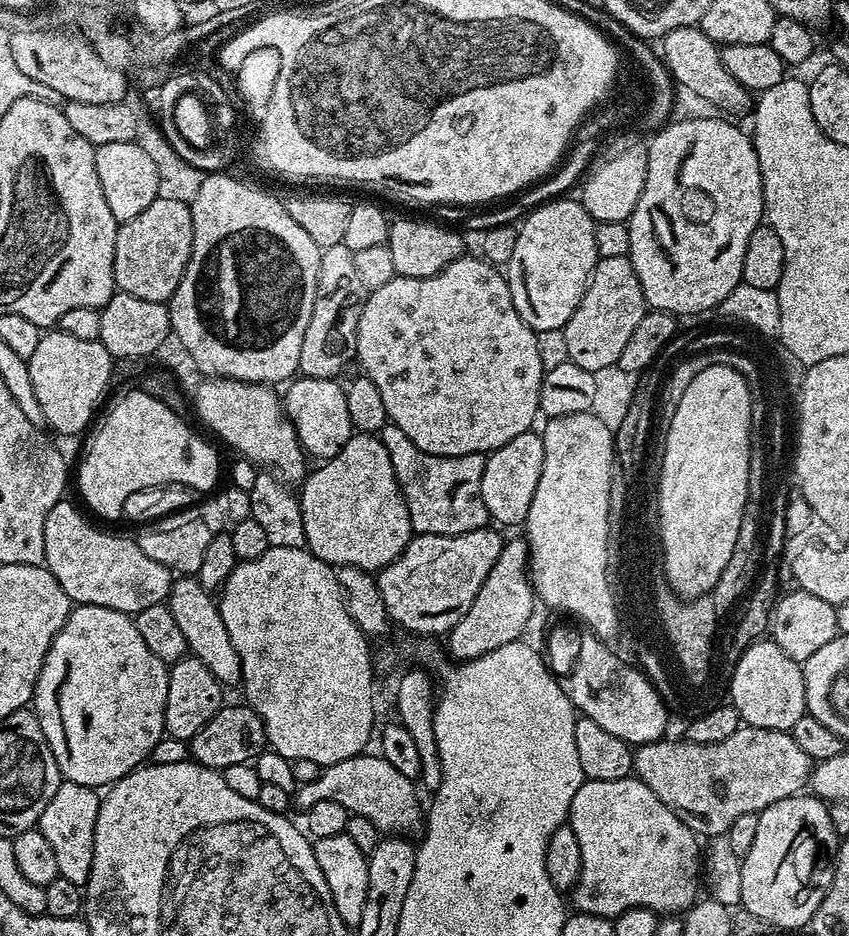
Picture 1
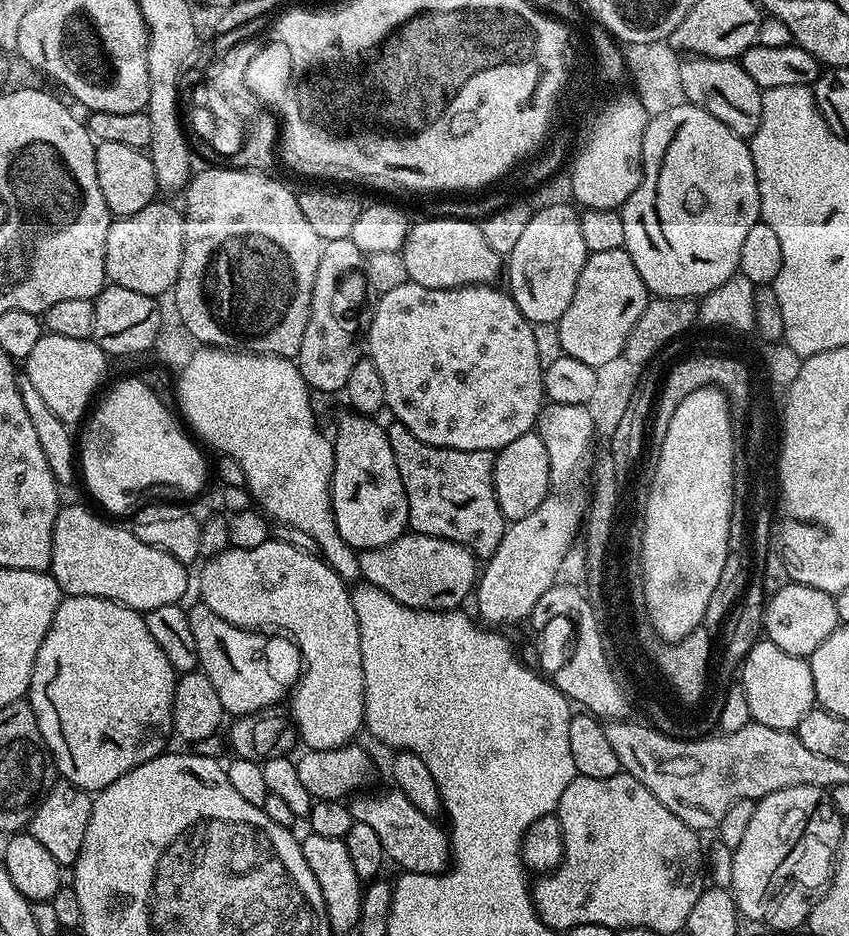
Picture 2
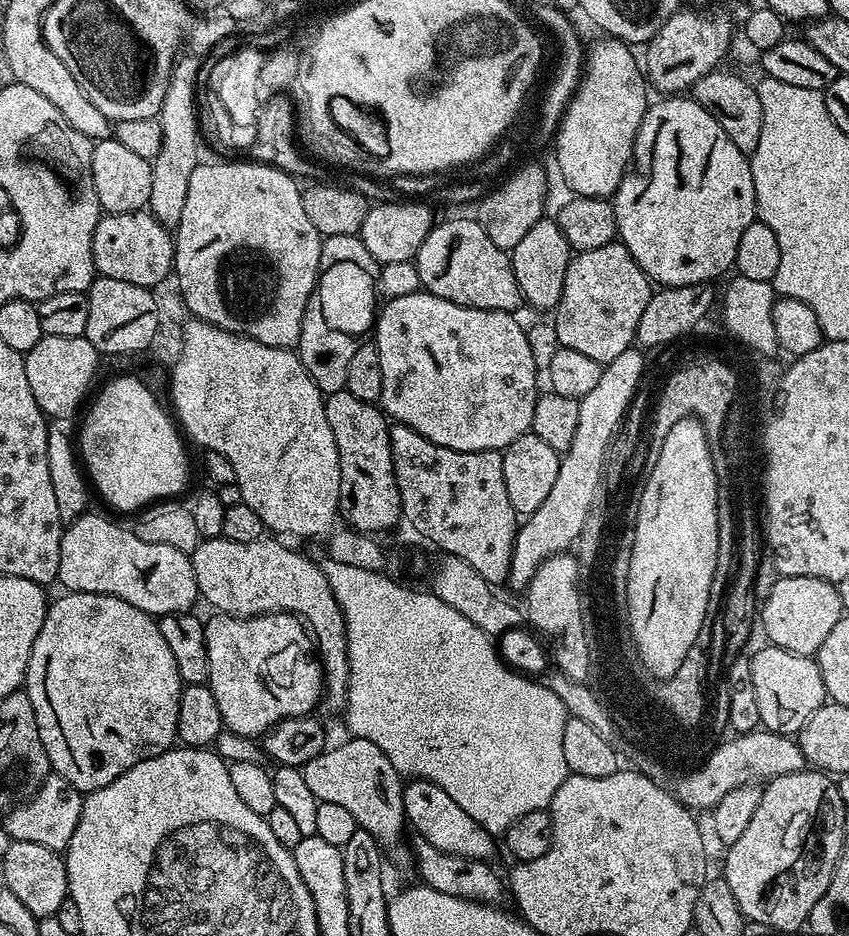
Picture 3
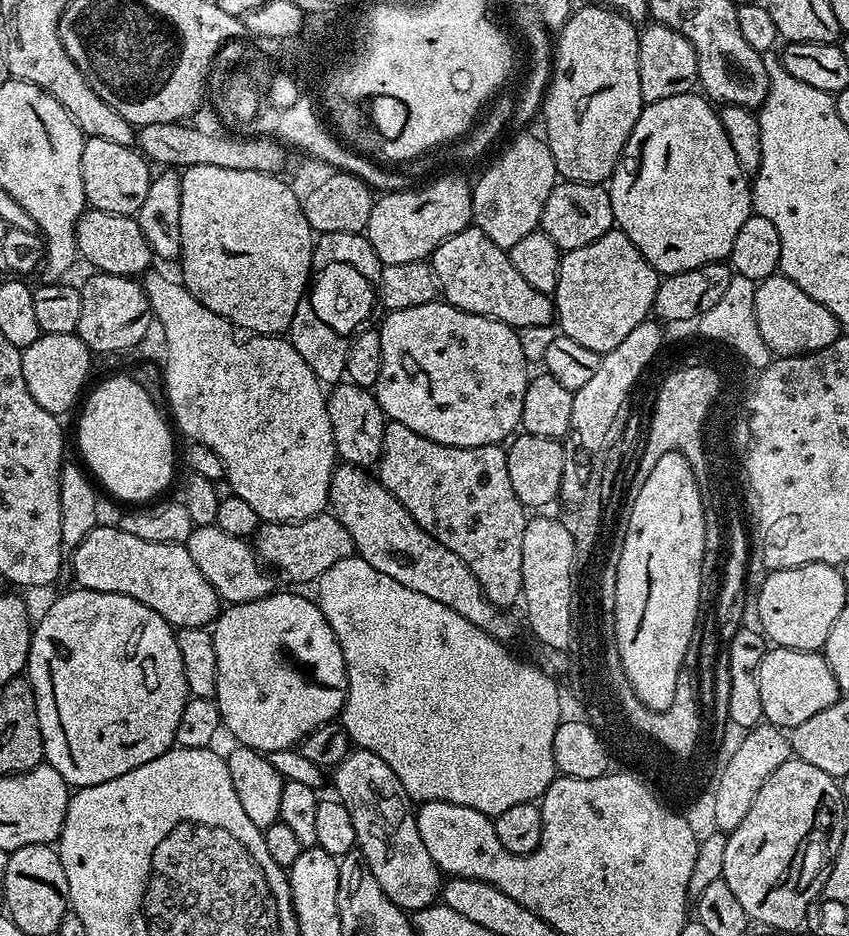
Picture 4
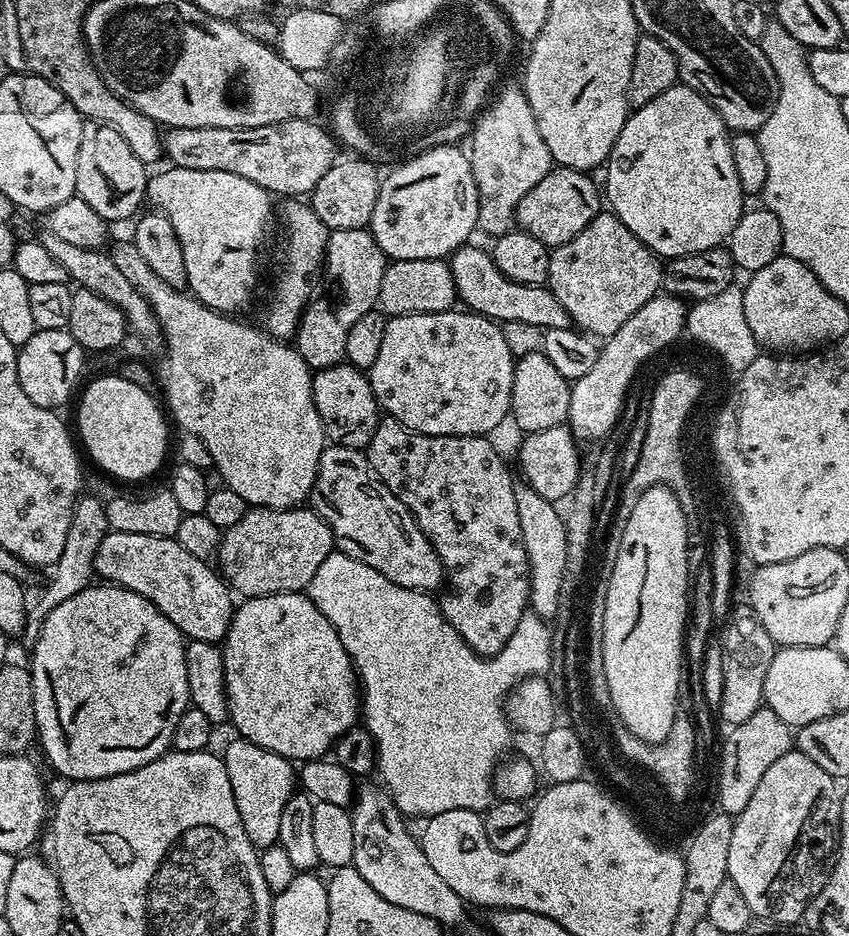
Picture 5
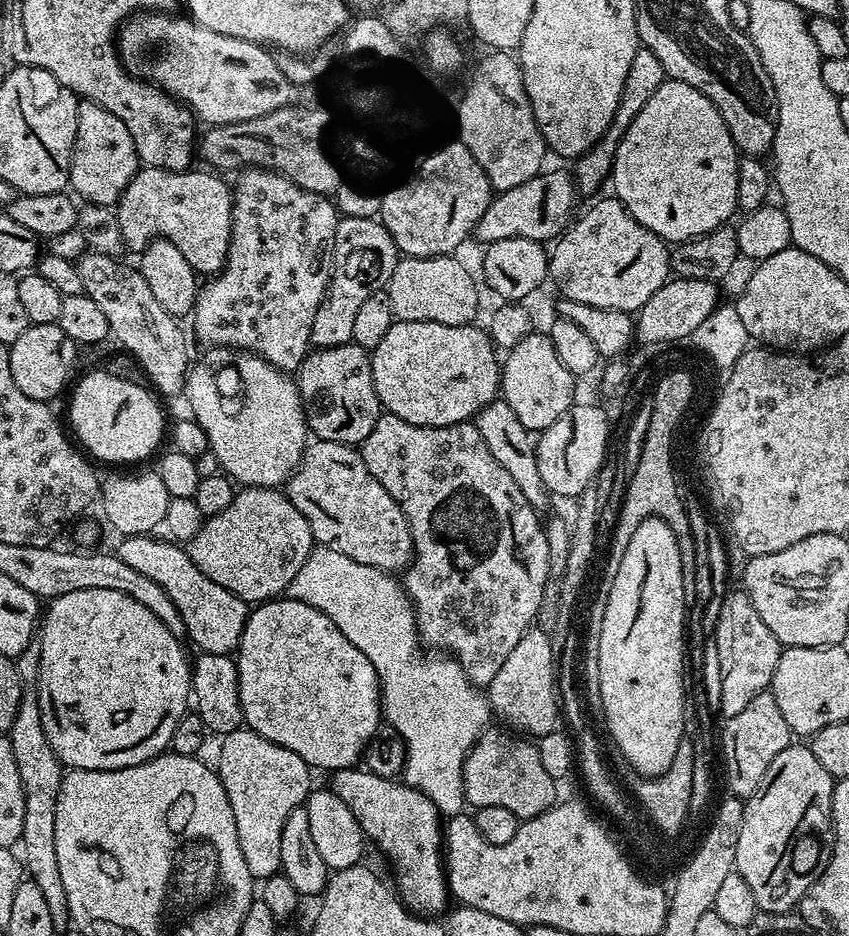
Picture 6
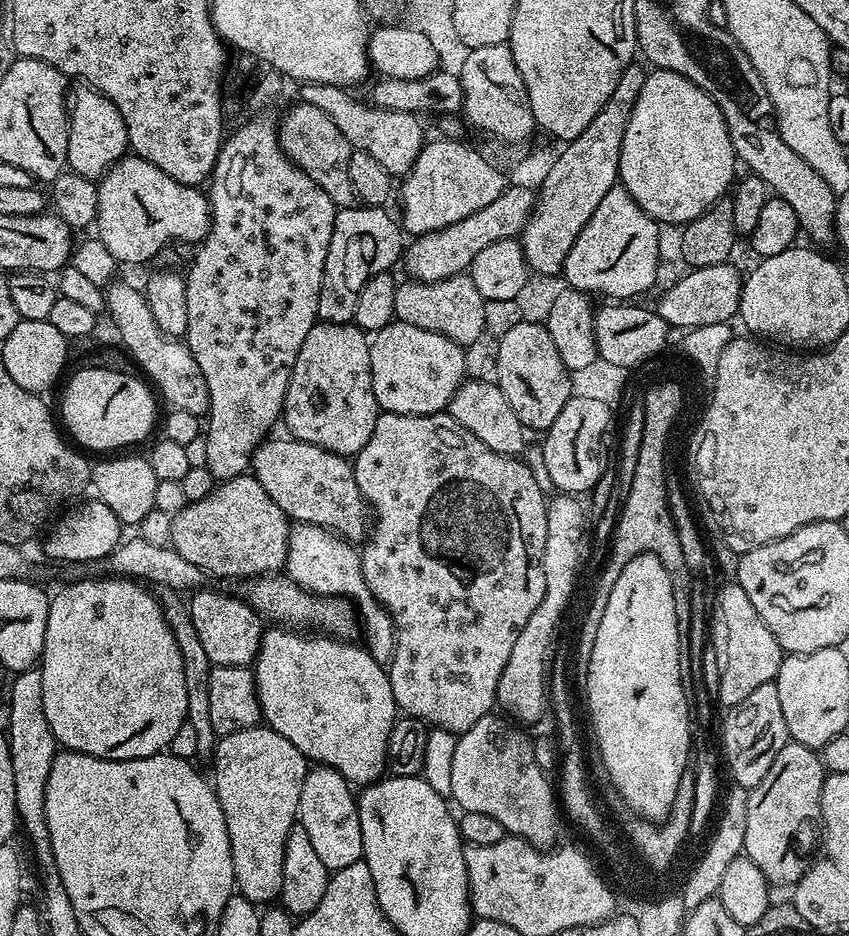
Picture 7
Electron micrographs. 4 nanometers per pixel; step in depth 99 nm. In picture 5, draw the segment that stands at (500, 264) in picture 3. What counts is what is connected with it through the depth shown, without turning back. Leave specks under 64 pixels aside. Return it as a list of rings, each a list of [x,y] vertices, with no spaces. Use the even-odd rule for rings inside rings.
[[[472,247],[457,248],[450,257],[456,295],[465,309],[504,324],[530,322],[530,326],[538,326],[545,330],[573,327],[571,318],[566,314],[562,302],[558,302],[558,298],[554,298],[551,294],[531,296],[531,292],[534,292],[533,285],[508,280],[498,270],[498,266],[485,249],[483,252],[480,248]]]

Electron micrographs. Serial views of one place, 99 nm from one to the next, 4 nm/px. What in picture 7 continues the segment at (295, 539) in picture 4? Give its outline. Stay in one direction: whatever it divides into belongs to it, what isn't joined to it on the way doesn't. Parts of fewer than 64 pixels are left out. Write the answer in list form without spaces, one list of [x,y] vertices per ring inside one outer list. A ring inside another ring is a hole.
[[[251,474],[235,476],[229,480],[221,480],[206,498],[185,504],[181,512],[171,517],[171,547],[176,549],[186,562],[194,562],[209,577],[217,576],[220,580],[241,580],[247,582],[257,576],[276,574],[288,562],[288,534],[290,521],[275,502],[262,490],[262,482]]]

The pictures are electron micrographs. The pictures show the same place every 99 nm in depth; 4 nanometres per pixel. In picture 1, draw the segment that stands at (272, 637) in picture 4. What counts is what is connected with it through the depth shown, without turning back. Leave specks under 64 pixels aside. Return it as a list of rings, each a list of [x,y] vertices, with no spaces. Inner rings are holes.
[[[184,574],[173,579],[172,591],[168,593],[167,606],[170,614],[174,614],[174,622],[182,629],[182,635],[191,655],[197,656],[216,675],[221,685],[229,686],[241,679],[240,659],[230,642],[230,634],[226,634],[226,626],[222,626],[220,609],[213,593],[205,590],[195,575]]]

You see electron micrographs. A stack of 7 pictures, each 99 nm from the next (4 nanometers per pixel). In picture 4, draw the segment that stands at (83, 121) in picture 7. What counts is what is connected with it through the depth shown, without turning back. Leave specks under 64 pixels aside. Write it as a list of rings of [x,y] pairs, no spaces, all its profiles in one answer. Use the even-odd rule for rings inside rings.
[[[87,137],[80,171],[85,201],[103,212],[135,217],[154,177],[152,172],[148,173],[148,168],[149,161],[135,147],[118,146],[118,142],[110,142],[106,138]]]

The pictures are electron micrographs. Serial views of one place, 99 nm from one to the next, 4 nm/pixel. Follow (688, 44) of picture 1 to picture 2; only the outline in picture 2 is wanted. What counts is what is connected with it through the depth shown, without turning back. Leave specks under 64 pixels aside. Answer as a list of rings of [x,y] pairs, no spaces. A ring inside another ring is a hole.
[[[689,55],[681,59],[680,70],[687,103],[697,104],[699,108],[706,110],[706,114],[714,114],[714,118],[718,118],[722,126],[734,130],[734,134],[745,138],[751,138],[755,134],[762,122],[764,93],[740,63],[736,60]]]

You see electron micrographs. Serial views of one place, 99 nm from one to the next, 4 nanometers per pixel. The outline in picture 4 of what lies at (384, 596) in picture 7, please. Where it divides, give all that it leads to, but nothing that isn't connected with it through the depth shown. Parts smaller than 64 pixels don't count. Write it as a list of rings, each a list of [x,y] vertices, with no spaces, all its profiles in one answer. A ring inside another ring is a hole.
[[[388,420],[384,426],[379,468],[380,485],[394,498],[398,498],[398,502],[426,534],[437,539],[447,550],[452,550],[466,564],[490,604],[508,610],[515,600],[517,603],[521,599],[522,534],[529,517],[524,505],[514,494],[514,486],[510,486],[508,454],[500,444],[469,448],[446,446],[430,438],[422,438],[422,434],[414,434],[414,430],[402,426],[402,422]]]

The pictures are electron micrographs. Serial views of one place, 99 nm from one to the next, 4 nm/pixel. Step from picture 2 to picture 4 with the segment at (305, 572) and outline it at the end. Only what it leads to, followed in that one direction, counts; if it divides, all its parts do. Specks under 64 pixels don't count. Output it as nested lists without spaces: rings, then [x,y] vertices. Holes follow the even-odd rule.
[[[215,523],[193,527],[186,547],[190,558],[194,558],[198,570],[202,570],[206,582],[214,586],[214,590],[225,605],[245,604],[272,595],[273,573],[266,570],[260,557],[256,555],[255,547],[248,540],[239,540],[226,534],[226,530],[222,530]]]

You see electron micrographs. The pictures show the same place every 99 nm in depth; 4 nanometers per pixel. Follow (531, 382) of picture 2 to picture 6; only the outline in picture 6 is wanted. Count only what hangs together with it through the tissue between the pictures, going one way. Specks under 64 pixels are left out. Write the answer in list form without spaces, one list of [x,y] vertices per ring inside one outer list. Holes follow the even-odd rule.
[[[396,320],[386,330],[382,342],[378,342],[376,348],[371,349],[372,358],[372,377],[374,378],[374,390],[380,399],[380,406],[384,412],[394,414],[414,426],[450,426],[451,424],[463,424],[479,409],[481,406],[489,404],[497,399],[500,386],[501,365],[498,363],[497,349],[494,347],[487,331],[476,329],[476,326],[465,326],[458,328],[456,326],[442,326],[438,322],[406,322],[405,320]]]

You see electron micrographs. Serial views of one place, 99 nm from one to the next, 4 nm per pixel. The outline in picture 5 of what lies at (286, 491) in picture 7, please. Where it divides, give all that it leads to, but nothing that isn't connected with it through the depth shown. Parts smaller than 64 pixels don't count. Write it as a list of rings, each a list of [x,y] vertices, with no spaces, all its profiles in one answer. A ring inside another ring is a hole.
[[[333,443],[324,447],[322,458],[318,462],[316,481],[312,487],[310,507],[332,527],[332,538],[339,551],[345,552],[358,562],[366,562],[366,566],[390,578],[390,582],[406,589],[427,592],[434,592],[440,584],[443,585],[444,568],[433,544],[423,534],[409,508],[381,482],[361,449]]]

